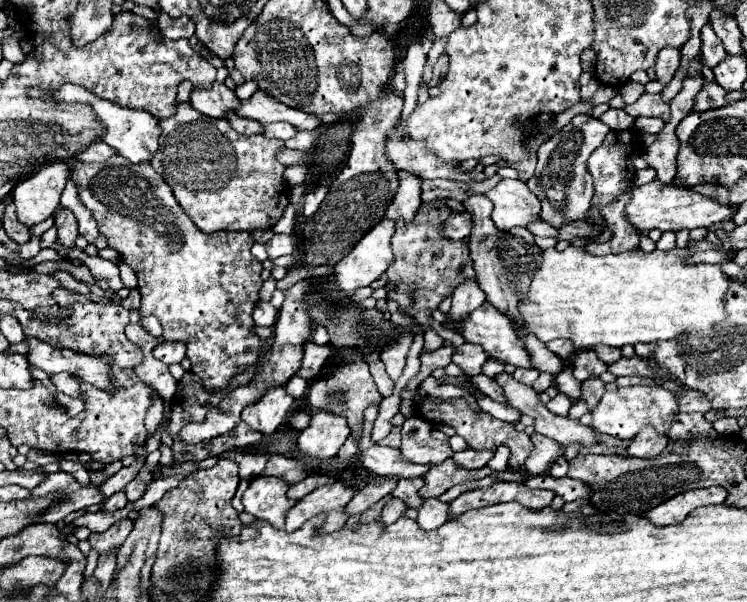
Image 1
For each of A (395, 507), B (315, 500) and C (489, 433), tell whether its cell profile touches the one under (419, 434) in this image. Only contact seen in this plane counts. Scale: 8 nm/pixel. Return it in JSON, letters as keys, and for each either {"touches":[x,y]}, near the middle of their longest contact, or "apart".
{"A":"apart","B":"apart","C":{"touches":[425,420]}}

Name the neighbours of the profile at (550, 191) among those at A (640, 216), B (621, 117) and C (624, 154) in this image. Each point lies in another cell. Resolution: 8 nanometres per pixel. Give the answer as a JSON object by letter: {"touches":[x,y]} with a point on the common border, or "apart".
{"A":"apart","B":{"touches":[605,124]},"C":{"touches":[587,169]}}

